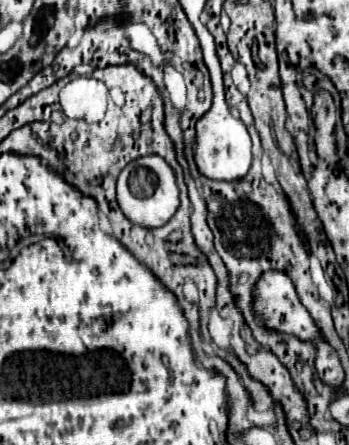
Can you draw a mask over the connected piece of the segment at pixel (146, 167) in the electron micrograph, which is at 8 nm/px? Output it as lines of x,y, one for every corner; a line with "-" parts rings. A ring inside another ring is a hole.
142,156
142,158
128,162
128,166
118,176
116,194
118,194
118,204
124,212
124,216
132,224
138,224
144,228
164,226
174,216
176,208
180,206
174,172
160,156
-
150,172
156,176
156,188
152,194
150,194

